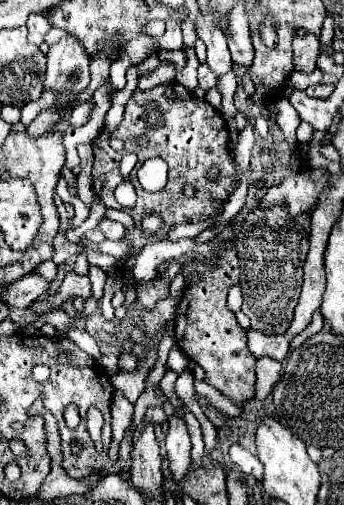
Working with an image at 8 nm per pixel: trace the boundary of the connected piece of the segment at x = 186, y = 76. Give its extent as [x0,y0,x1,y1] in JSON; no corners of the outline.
[175,47,200,91]

